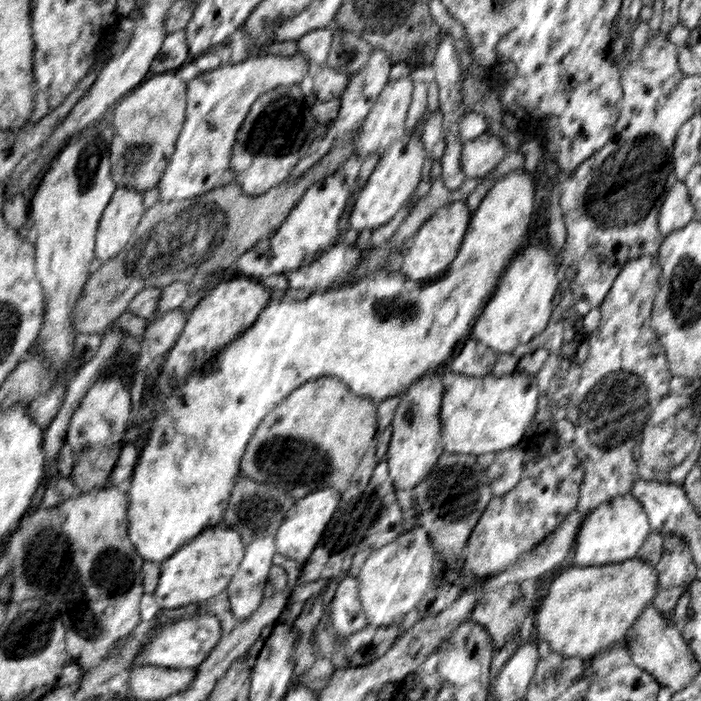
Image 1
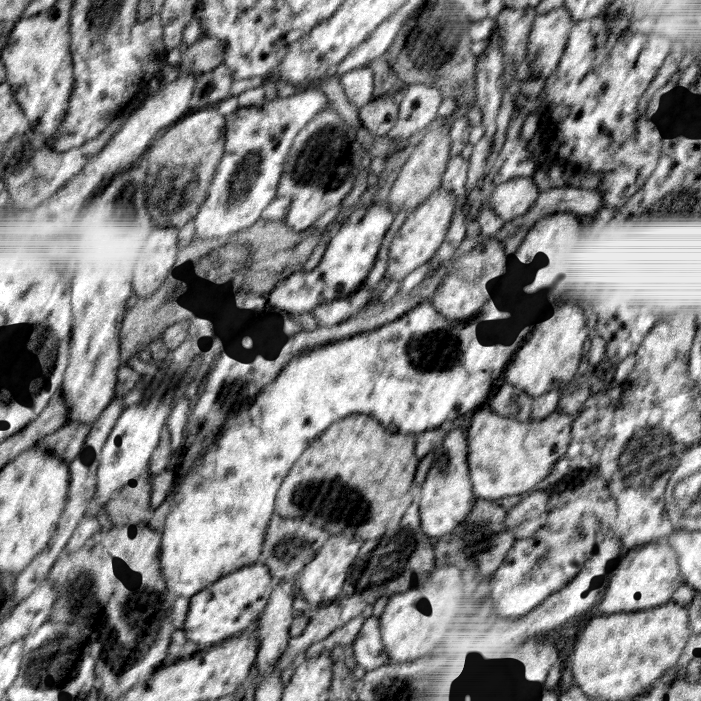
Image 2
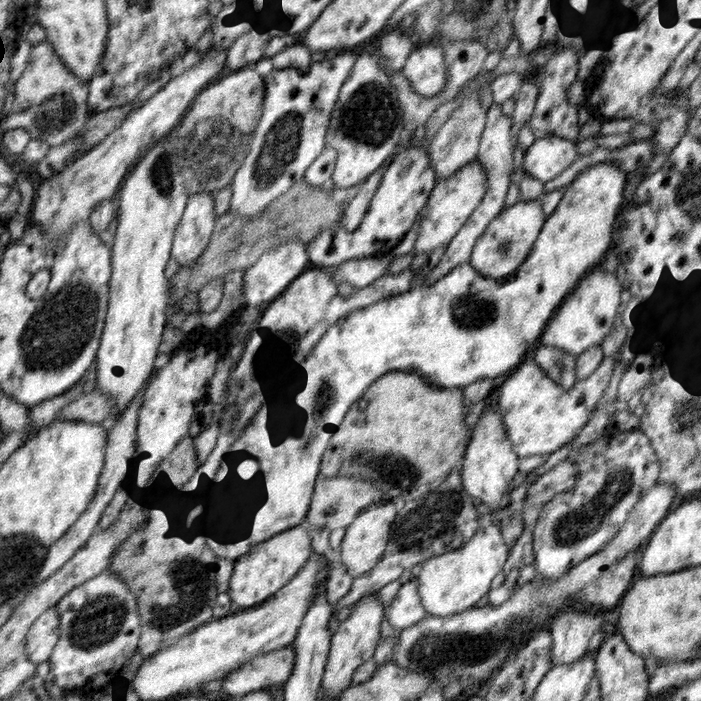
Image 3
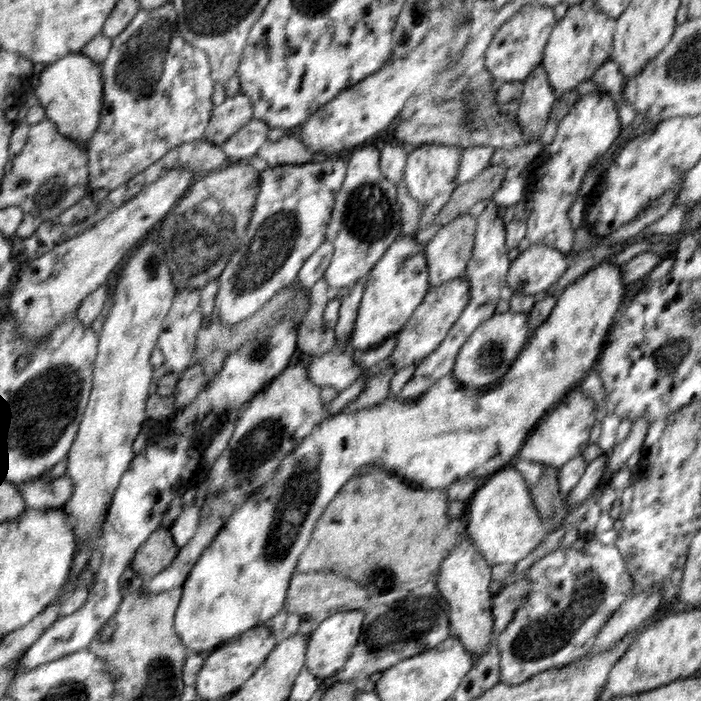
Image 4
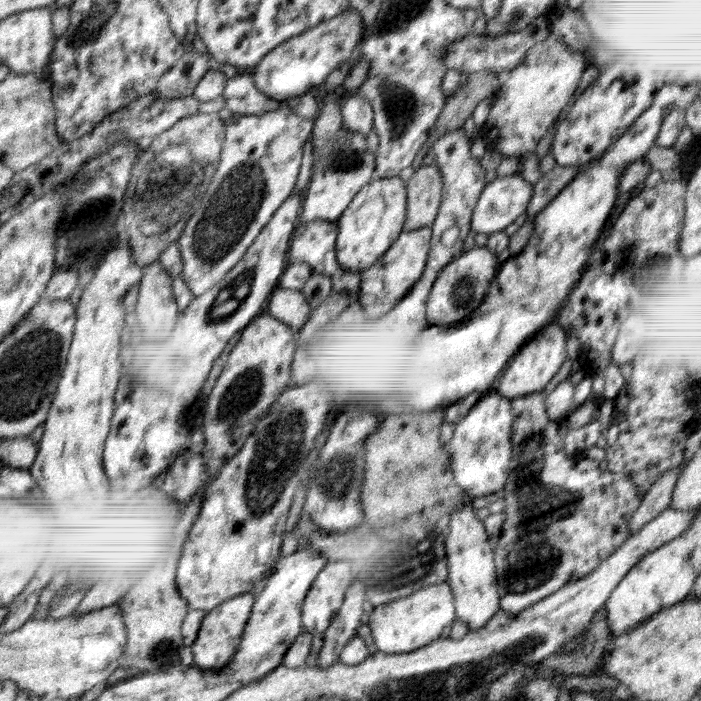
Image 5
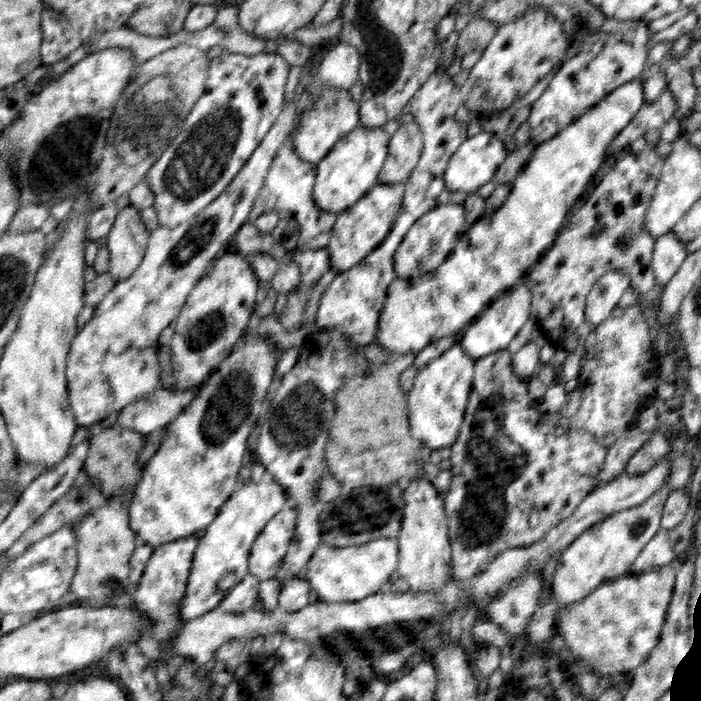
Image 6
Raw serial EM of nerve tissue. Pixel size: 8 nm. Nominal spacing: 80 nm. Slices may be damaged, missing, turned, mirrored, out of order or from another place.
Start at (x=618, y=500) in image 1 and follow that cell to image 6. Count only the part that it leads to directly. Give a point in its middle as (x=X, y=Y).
(x=608, y=549)

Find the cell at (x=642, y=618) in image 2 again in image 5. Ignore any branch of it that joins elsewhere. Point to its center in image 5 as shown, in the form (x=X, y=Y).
(x=663, y=664)

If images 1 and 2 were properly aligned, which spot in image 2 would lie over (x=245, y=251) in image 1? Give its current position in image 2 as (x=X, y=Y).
(x=281, y=286)

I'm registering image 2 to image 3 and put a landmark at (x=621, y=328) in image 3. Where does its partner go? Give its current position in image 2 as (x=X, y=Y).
(x=581, y=370)

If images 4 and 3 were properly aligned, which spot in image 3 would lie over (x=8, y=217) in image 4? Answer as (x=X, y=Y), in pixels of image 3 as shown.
(x=15, y=140)

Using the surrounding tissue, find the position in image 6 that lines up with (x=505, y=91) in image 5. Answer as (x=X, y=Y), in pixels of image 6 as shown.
(x=491, y=49)

